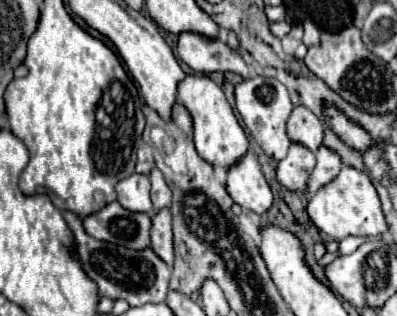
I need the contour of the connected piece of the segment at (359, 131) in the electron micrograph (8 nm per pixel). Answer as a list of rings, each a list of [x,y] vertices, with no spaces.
[[[325,106],[325,120],[331,130],[335,130],[345,144],[357,150],[367,150],[373,144],[373,138],[355,122],[347,120],[335,106]]]

